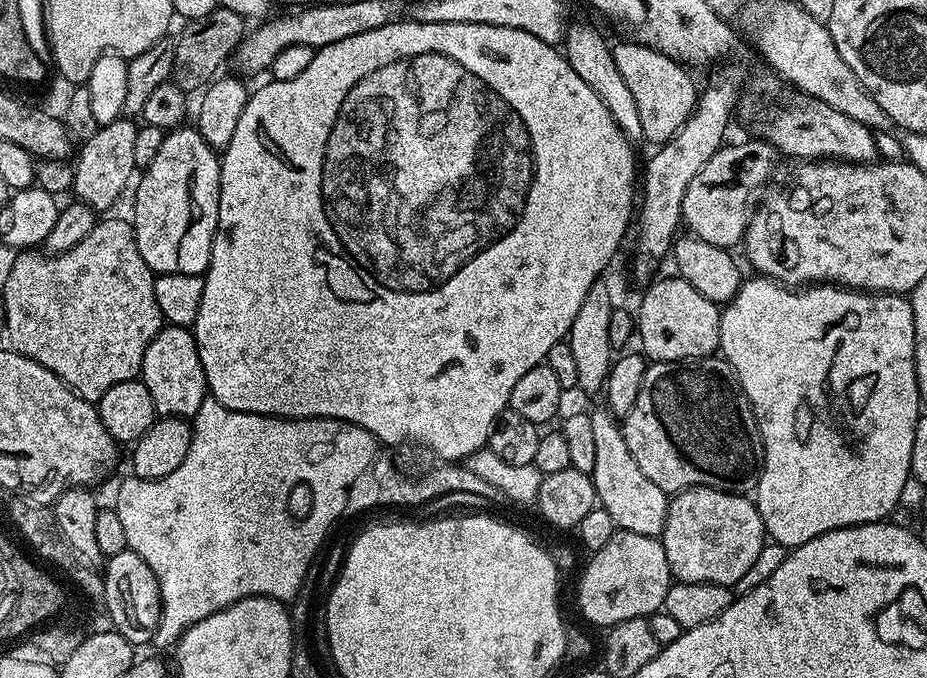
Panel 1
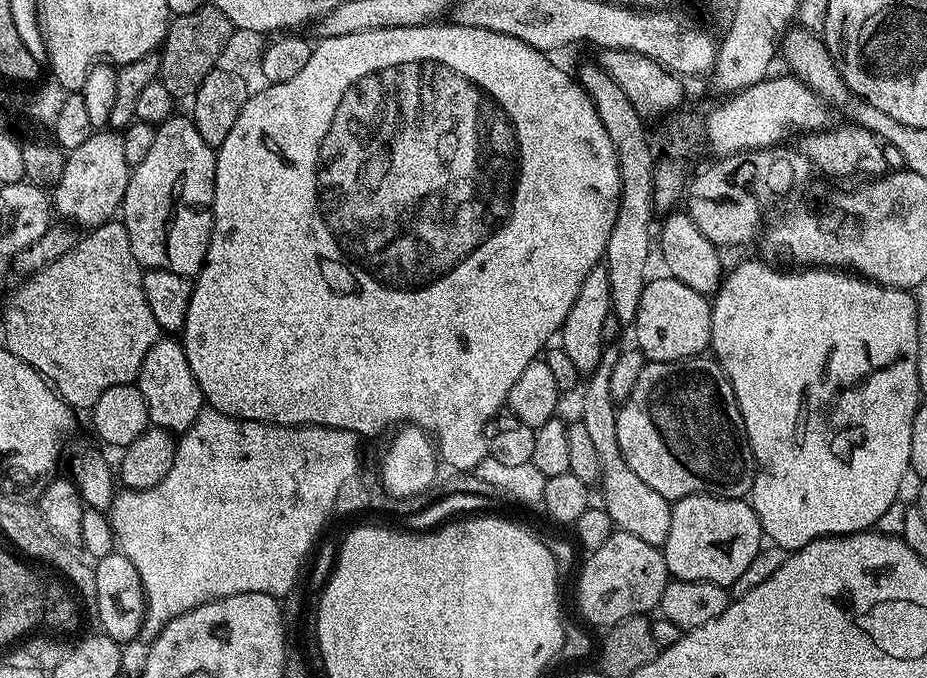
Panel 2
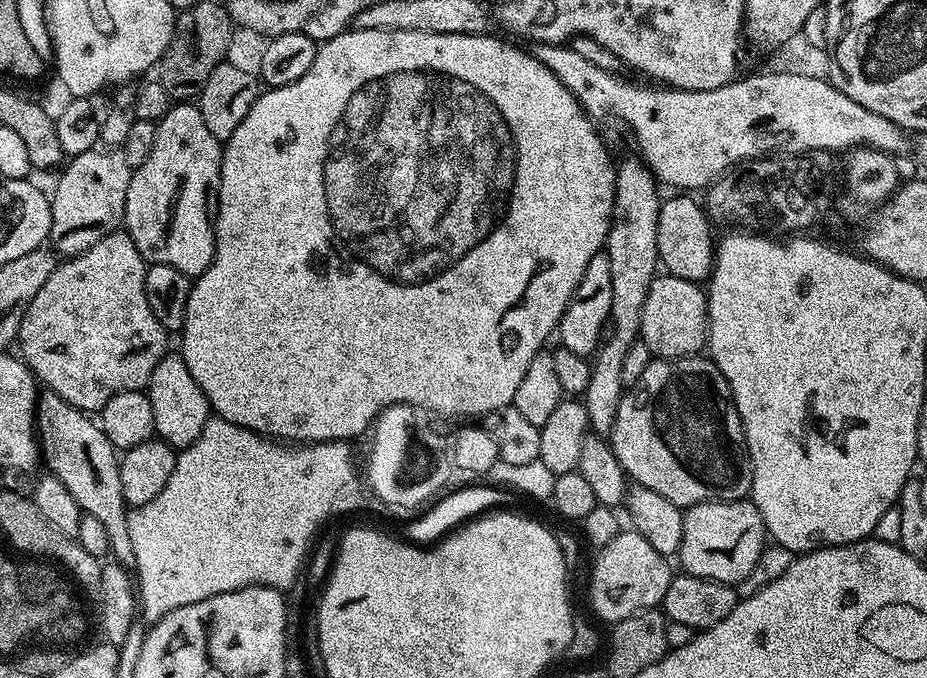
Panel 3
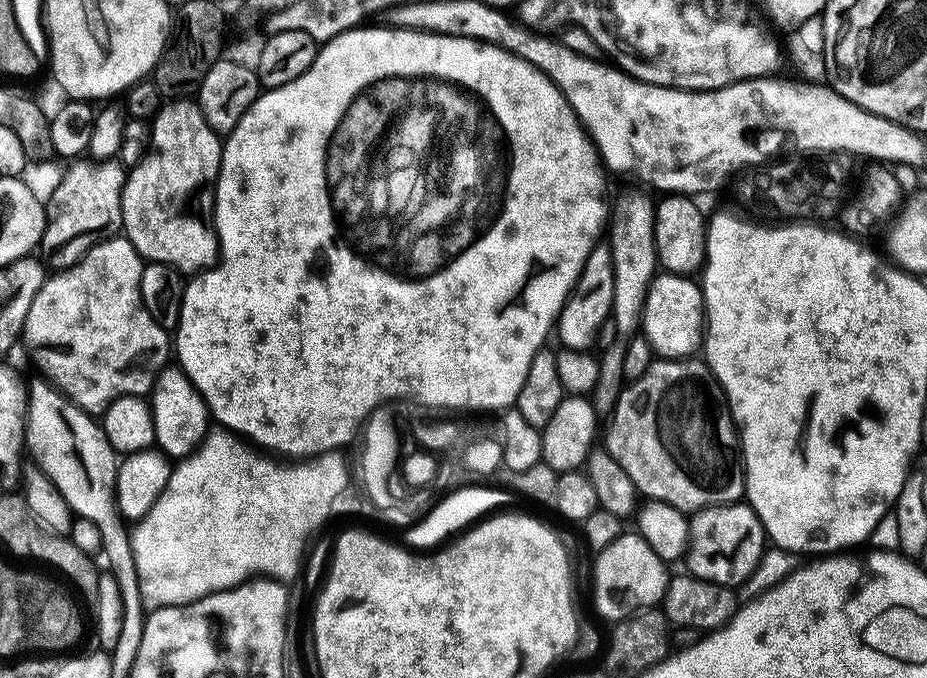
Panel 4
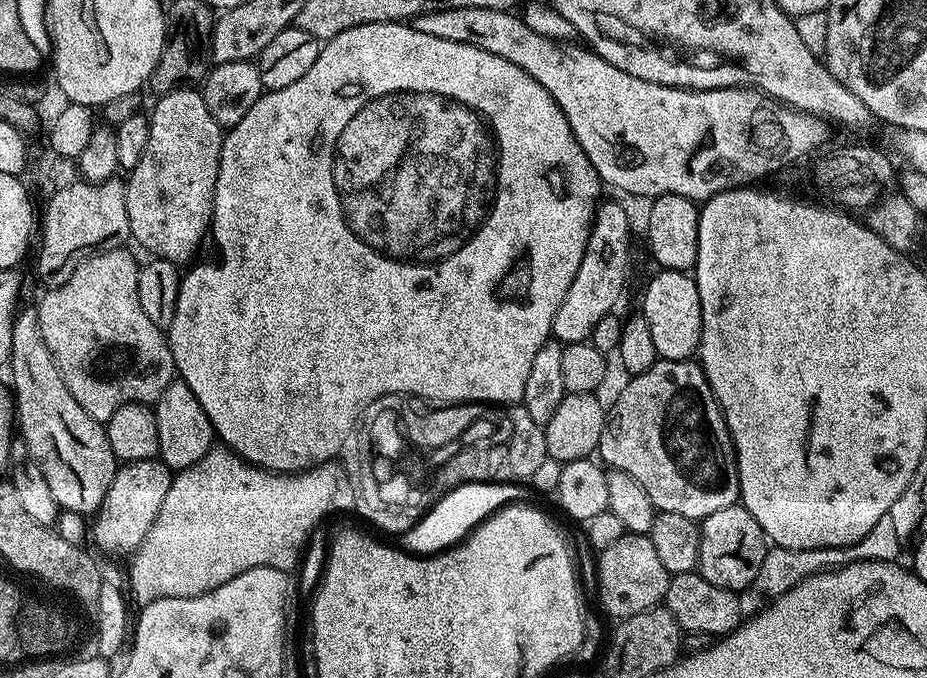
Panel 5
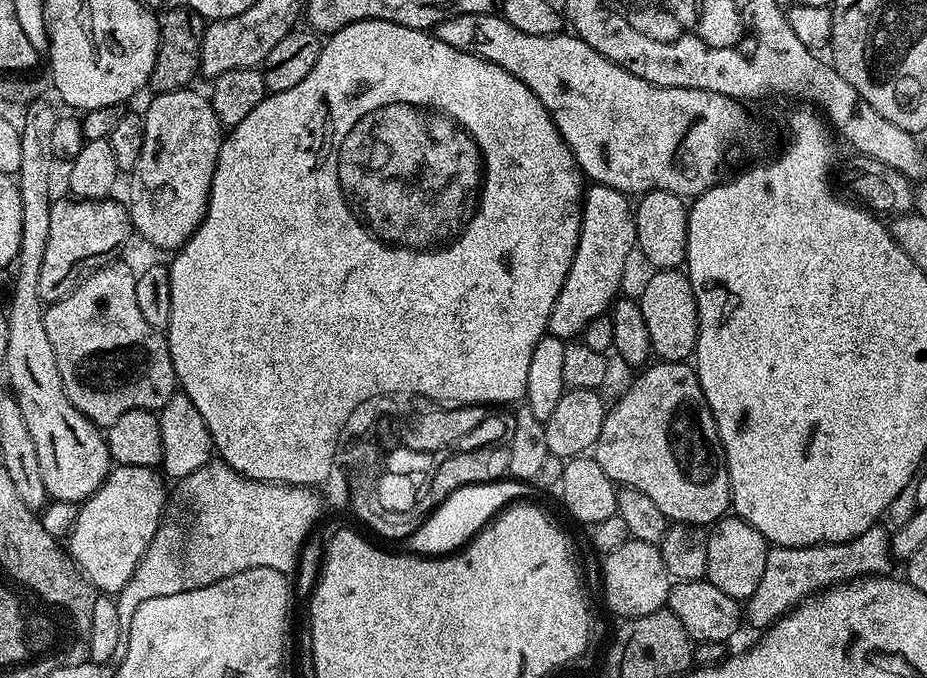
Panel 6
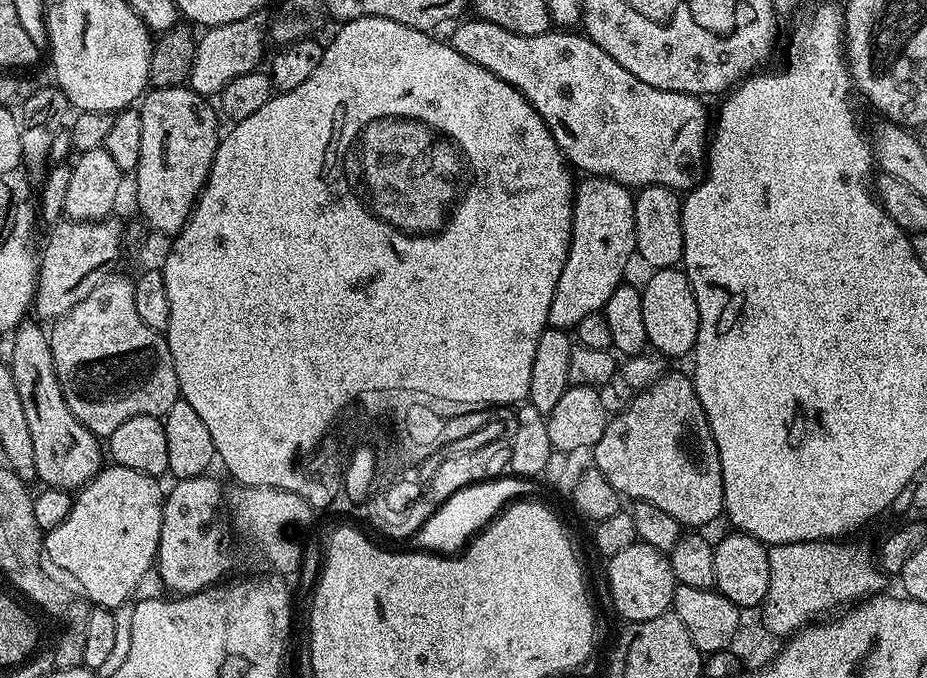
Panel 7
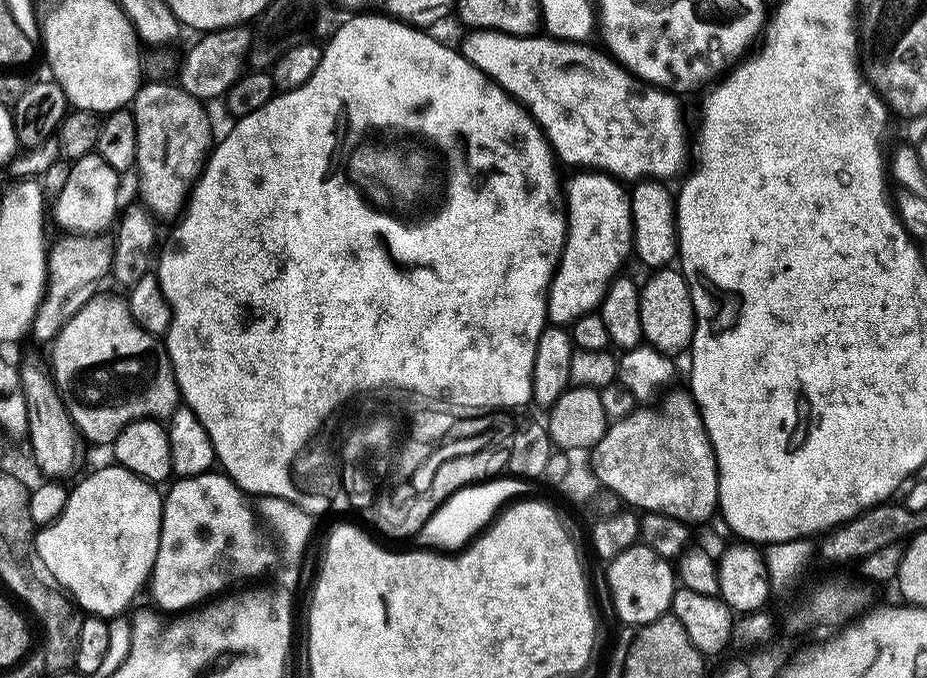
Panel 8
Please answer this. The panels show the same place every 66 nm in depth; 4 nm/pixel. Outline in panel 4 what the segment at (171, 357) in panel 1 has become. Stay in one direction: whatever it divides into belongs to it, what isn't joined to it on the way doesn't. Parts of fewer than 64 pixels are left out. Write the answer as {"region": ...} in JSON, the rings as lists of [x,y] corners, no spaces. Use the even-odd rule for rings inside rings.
{"region":[[[165,366],[160,371],[150,393],[150,403],[156,431],[155,447],[169,458],[183,458],[195,452],[197,444],[210,431],[210,413],[208,403],[180,367]]]}

